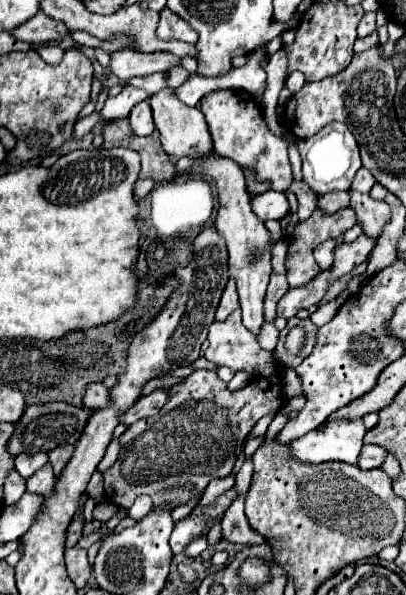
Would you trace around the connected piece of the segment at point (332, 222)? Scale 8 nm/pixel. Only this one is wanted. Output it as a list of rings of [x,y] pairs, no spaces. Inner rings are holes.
[[[350,207],[341,209],[332,215],[323,215],[319,209],[315,209],[313,215],[307,221],[299,221],[289,237],[289,249],[287,249],[287,259],[285,259],[285,269],[287,269],[287,281],[291,287],[307,285],[315,275],[321,273],[321,267],[313,259],[313,249],[327,241],[327,239],[337,239],[341,233],[351,229],[356,222],[355,211]]]

